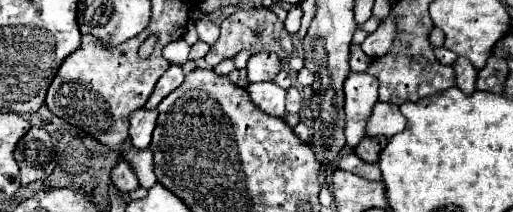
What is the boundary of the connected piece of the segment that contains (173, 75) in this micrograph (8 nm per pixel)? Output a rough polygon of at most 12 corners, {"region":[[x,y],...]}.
{"region":[[172,64],[158,80],[148,104],[156,108],[184,82],[184,70]]}

